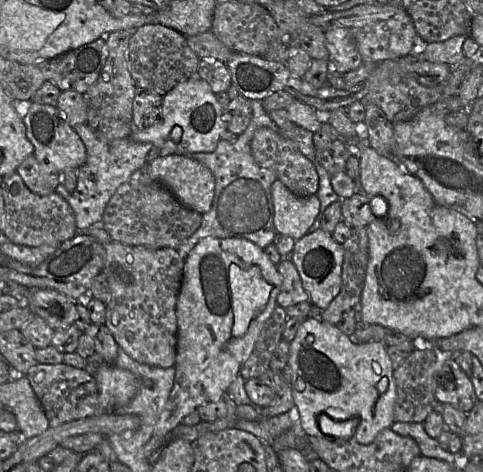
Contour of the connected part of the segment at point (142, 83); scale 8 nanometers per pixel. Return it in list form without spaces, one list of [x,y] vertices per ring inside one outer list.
[[[159,23],[137,28],[129,45],[129,68],[136,87],[153,90],[165,96],[177,84],[198,76],[201,58],[191,49],[187,37]]]

